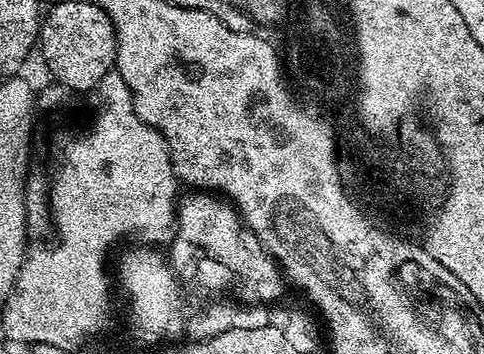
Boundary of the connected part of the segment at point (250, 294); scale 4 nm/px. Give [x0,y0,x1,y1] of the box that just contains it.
[176,191,287,305]

